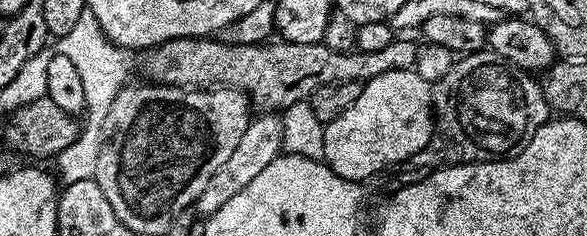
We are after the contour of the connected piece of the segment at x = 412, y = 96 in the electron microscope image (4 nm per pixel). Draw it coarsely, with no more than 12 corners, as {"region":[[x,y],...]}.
{"region":[[383,72],[325,126],[341,178],[408,163],[429,143],[431,83]]}

